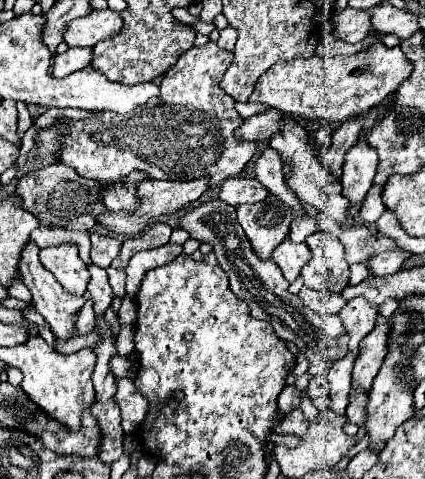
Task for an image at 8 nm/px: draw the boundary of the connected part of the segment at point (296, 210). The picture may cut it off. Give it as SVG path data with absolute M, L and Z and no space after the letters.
M267 147L255 161L255 179L271 191L279 201L287 203L293 211L293 217L305 217L307 213L303 211L301 203L297 197L287 189L285 179L283 179L283 163L279 161L279 153L275 153L271 147Z

